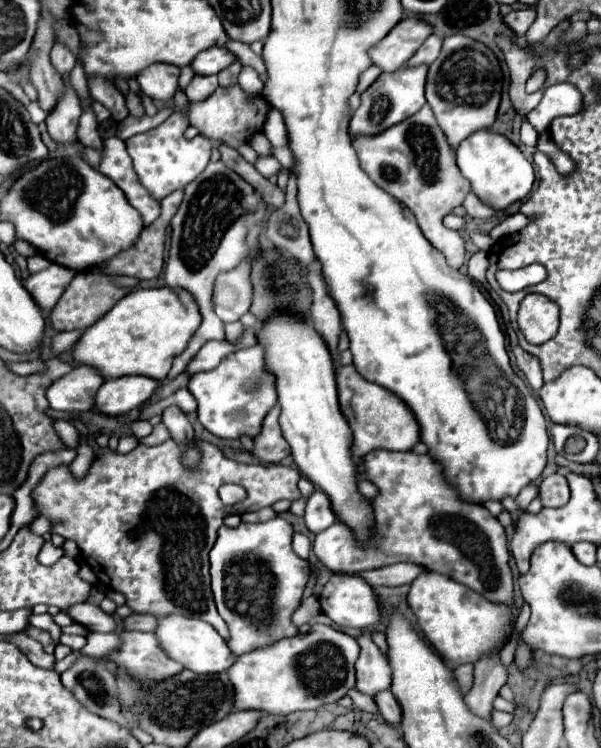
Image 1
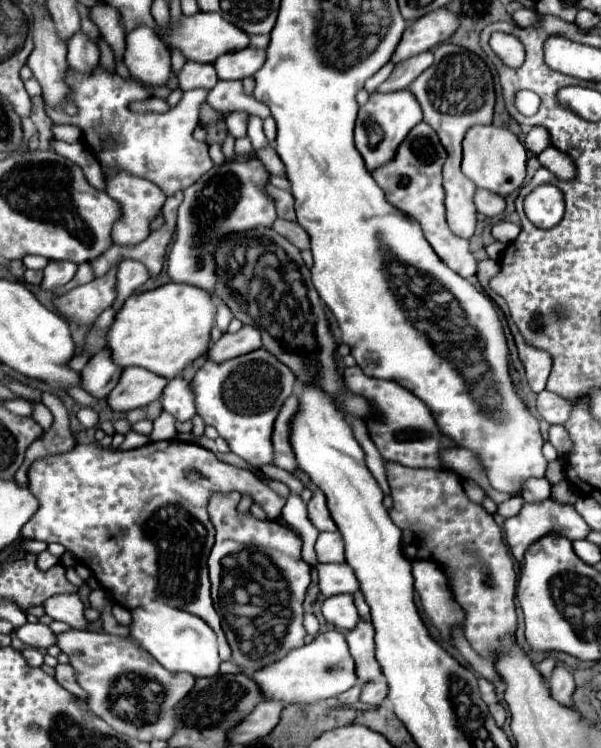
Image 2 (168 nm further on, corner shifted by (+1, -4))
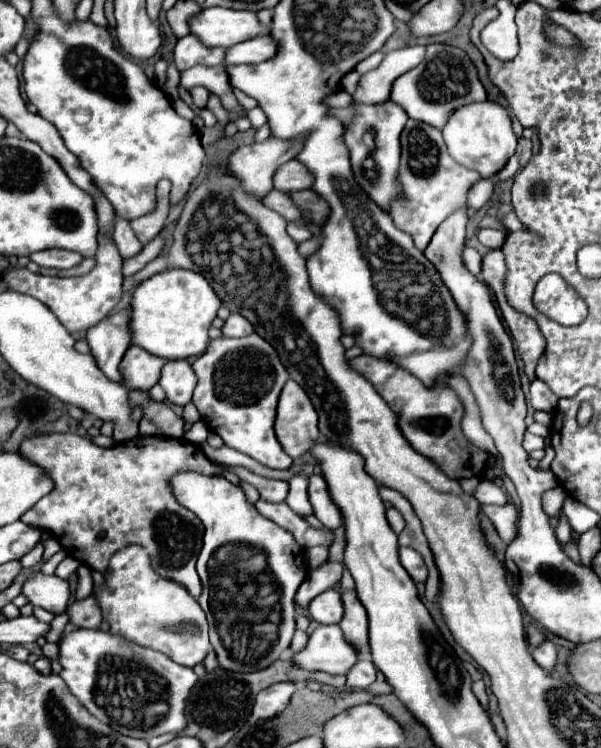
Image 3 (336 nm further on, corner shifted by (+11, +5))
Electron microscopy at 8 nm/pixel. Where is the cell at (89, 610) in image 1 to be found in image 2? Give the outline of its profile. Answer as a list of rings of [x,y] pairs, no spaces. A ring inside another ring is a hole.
[[[77,592],[55,594],[47,598],[47,602],[43,602],[43,608],[45,608],[45,614],[51,616],[53,620],[67,622],[71,628],[77,628],[77,630],[87,628],[87,620],[83,618],[83,602]]]

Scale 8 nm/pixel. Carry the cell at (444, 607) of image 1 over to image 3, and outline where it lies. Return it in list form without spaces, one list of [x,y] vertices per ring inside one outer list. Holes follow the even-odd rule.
[[[401,547],[399,549],[399,559],[401,559],[401,565],[407,569],[407,573],[411,575],[411,579],[415,583],[425,583],[427,581],[427,567],[423,563],[423,557],[415,549]]]

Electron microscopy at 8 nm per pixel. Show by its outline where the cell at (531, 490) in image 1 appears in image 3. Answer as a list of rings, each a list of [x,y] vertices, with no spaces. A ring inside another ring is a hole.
[[[481,481],[481,485],[477,487],[475,495],[473,495],[481,505],[505,505],[507,503],[507,495],[501,487],[493,485],[491,481]]]

